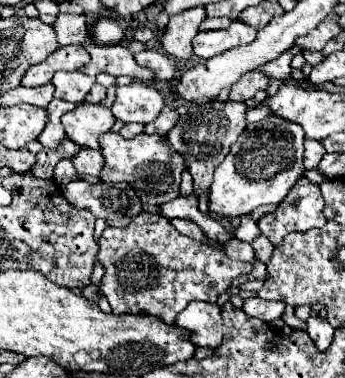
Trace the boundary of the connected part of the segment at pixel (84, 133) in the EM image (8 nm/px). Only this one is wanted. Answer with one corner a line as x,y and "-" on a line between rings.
85,102
67,112
61,122
65,126
67,138
71,138
75,144
99,150
99,136
111,130
115,116
111,116
111,110
101,104

